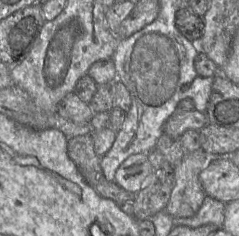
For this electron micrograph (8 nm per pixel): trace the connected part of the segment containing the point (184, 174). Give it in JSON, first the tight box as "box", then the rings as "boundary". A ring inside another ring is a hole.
{"box":[165,149,208,218],"boundary":[[[199,149],[186,153],[174,167],[174,187],[165,208],[173,218],[192,217],[202,206],[206,194],[199,175],[208,161],[208,155]]]}

